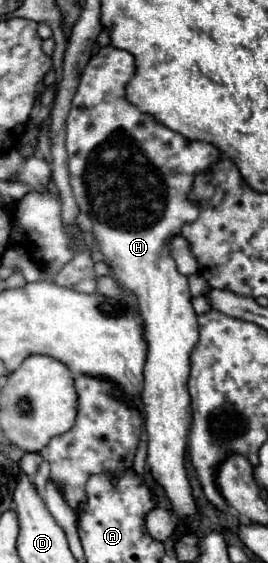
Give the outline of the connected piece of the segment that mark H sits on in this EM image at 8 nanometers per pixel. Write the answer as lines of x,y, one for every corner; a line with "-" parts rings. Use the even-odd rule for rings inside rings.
112,45
108,47
102,47
86,65
84,73
82,73
82,79
80,79
80,85
78,85
78,91
72,99
72,111
68,115
68,121
66,121
66,129
68,129
68,137
66,137
66,149
68,149
68,167
70,167
70,181
72,181
72,189
74,189
74,197
78,201
78,207
82,213
90,213
94,217
94,237
98,241
98,247
104,255
106,261
110,261
110,269
116,277
116,281
128,289
130,293
136,295
138,299
138,307
140,307
140,315
144,319
144,325
146,325
146,341
148,341
148,359
146,359
146,367
144,367
144,391
142,391
142,403
144,403
144,411
146,411
146,435
148,435
148,465
150,465
150,471
154,475
154,479
164,487
166,491
166,497
170,499
176,515
182,519
182,521
188,521
192,527
196,527
198,523
198,513
196,513
196,505
194,505
194,499
192,499
192,491
190,491
190,483
188,483
188,477
186,477
186,469
184,469
184,455
186,455
186,443
188,443
188,429
190,429
190,395
188,395
188,377
190,377
190,353
194,351
194,345
198,343
198,315
192,307
192,295
190,295
190,287
188,287
188,279
184,275
180,275
180,271
176,269
176,261
172,259
170,255
170,247
166,241
170,241
172,237
180,235
182,227
186,223
194,223
196,221
196,215
200,215
200,207
196,201
188,201
188,195
192,191
192,183
194,183
194,177
198,173
208,173
220,159
220,151
210,145
210,143
204,143
204,141
190,141
186,137
182,137
180,133
164,127
162,123
158,123
152,115
146,115
142,111
138,111
132,103
128,103
126,99
126,85
128,81
132,79
136,71
136,65
134,65
134,55
130,55
128,51
124,49
116,49

